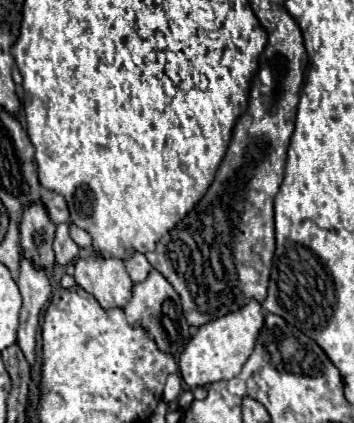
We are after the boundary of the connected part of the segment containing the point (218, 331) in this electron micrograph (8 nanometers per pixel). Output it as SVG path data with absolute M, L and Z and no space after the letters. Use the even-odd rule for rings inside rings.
M250 301L240 311L228 313L220 319L214 319L206 325L198 327L196 335L188 341L188 345L184 347L184 351L180 353L180 359L178 359L180 373L182 373L182 379L186 381L186 385L190 389L196 389L196 387L204 387L204 385L210 385L210 383L216 383L222 379L234 379L240 373L244 361L250 357L262 323L264 323L264 315L262 315L260 303Z

